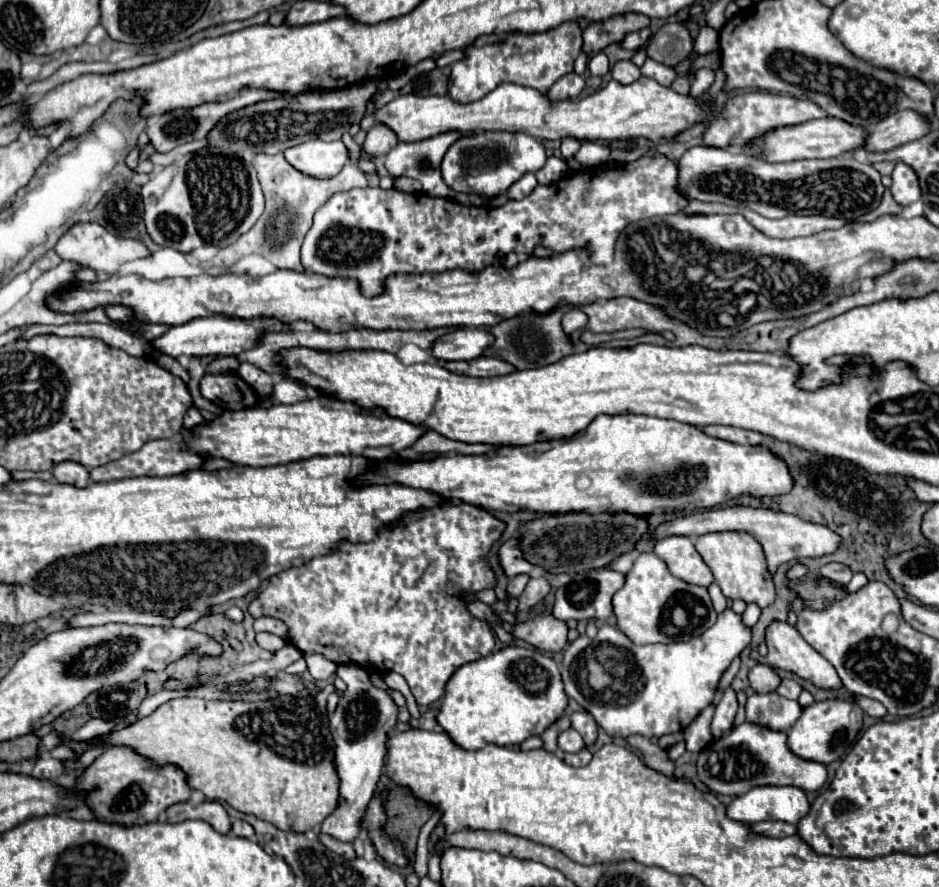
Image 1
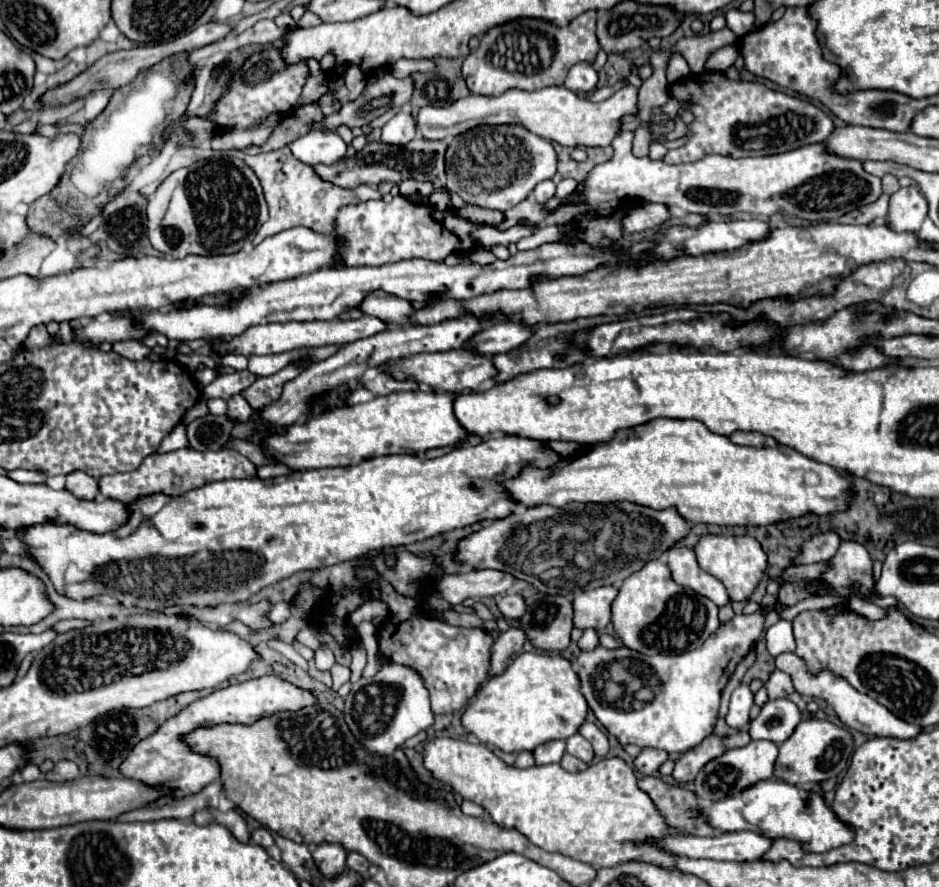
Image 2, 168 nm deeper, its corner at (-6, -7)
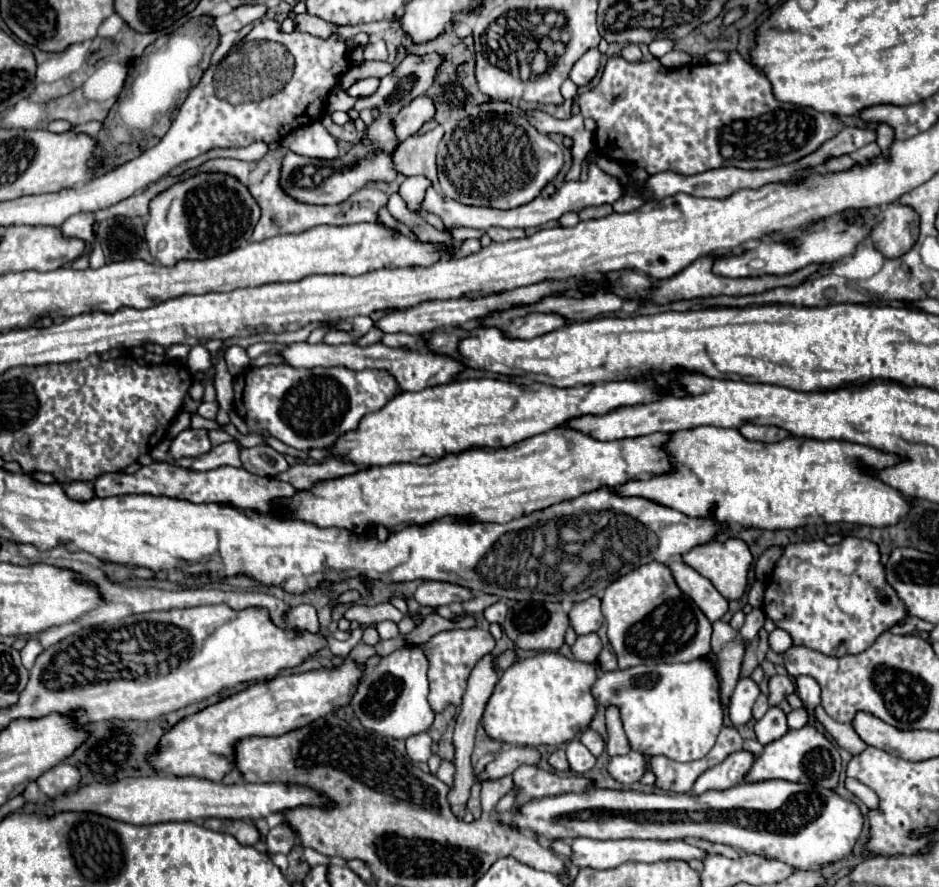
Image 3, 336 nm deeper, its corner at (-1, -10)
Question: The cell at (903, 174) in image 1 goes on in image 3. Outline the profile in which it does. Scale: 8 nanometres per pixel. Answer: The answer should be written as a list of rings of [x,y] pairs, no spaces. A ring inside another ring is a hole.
[[[890,203],[882,211],[884,219],[870,233],[872,245],[886,259],[896,259],[910,251],[918,241],[918,215],[900,203]]]

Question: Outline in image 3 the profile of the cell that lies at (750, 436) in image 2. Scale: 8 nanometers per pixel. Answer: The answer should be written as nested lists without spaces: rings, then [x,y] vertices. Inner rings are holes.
[[[752,423],[742,425],[740,433],[750,441],[762,441],[762,443],[776,443],[776,441],[790,437],[790,433],[786,429],[768,427],[768,425],[752,425]]]

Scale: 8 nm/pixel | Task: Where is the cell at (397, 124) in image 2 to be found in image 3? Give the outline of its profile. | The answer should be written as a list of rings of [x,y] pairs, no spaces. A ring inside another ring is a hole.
[[[420,95],[416,97],[410,105],[406,105],[398,115],[396,115],[396,137],[400,141],[404,141],[406,137],[414,135],[424,123],[428,123],[434,117],[436,109],[432,99],[428,99],[428,95]]]

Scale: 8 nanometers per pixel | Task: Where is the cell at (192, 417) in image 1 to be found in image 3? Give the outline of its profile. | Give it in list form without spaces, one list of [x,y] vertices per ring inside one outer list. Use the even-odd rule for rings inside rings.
[[[186,429],[182,431],[170,445],[168,455],[172,459],[180,459],[180,457],[196,457],[202,453],[208,453],[212,449],[208,433],[204,429]]]

